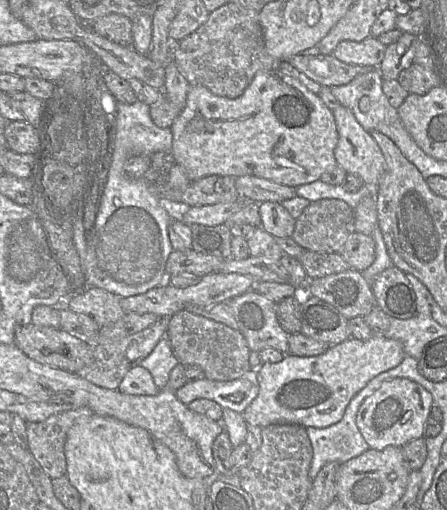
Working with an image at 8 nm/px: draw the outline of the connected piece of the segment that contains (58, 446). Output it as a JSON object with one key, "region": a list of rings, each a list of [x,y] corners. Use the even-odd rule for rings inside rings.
{"region":[[[82,407],[54,414],[42,422],[25,422],[28,449],[51,479],[66,475],[64,446],[69,430],[79,419],[91,415],[91,409]]]}

